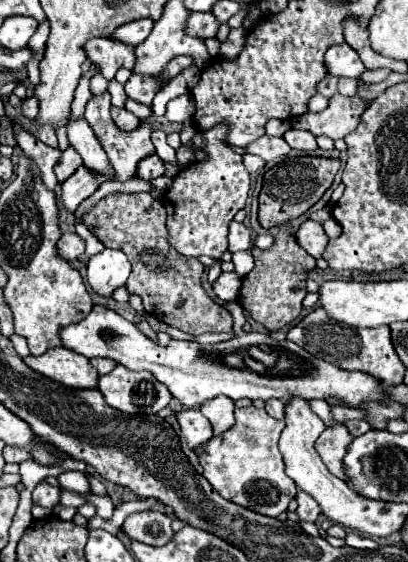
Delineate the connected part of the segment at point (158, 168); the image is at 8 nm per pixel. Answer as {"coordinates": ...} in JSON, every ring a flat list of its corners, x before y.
{"coordinates":[[150,155,150,157,144,157,140,163,138,163,138,177,148,181,152,177,160,177,164,175,164,163,158,155]]}

